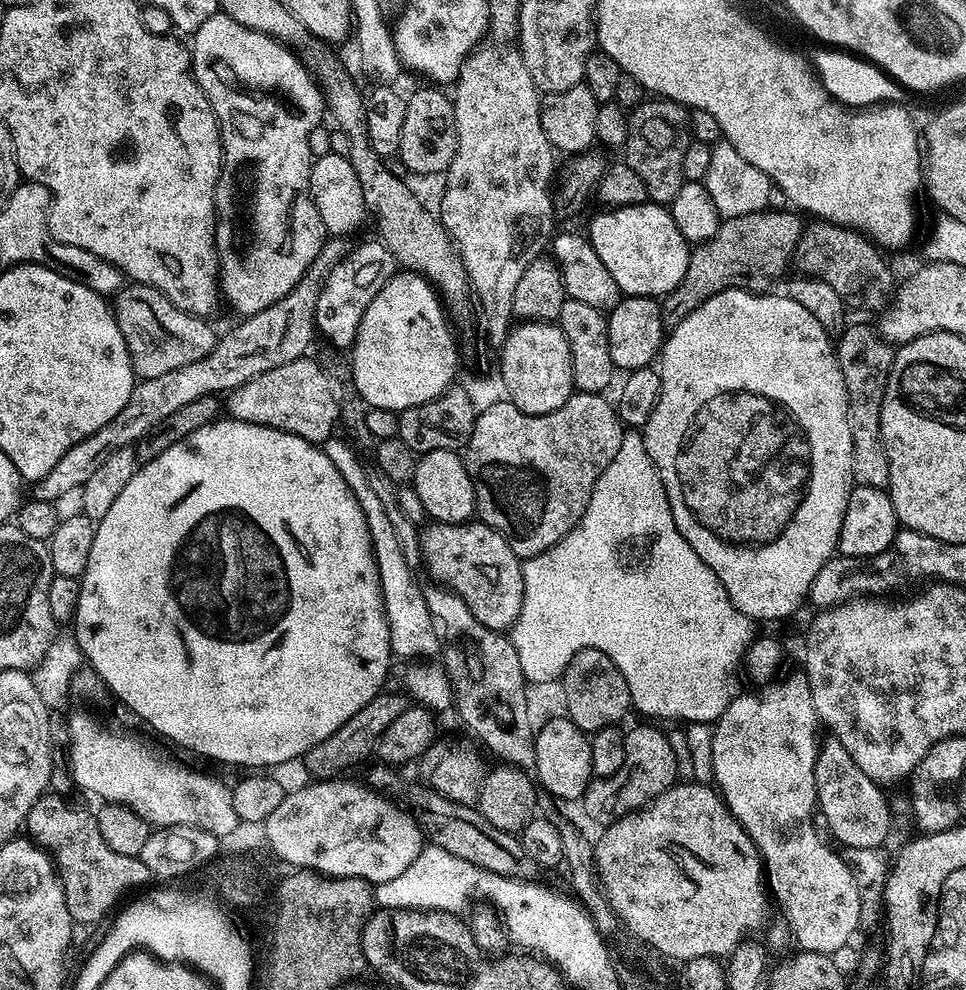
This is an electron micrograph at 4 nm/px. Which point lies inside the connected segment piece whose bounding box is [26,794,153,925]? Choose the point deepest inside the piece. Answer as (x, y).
(95, 878)

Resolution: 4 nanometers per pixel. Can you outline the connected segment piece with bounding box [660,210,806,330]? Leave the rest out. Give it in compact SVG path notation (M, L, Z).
M765 210L754 214L742 214L738 218L721 219L714 238L705 240L691 249L686 266L686 274L682 274L682 282L674 286L667 296L663 297L660 313L664 319L665 329L678 326L702 302L714 298L714 294L722 294L731 288L741 288L743 292L764 294L780 275L785 275L784 267L788 259L797 255L800 247L800 236L806 224L792 212L772 212Z

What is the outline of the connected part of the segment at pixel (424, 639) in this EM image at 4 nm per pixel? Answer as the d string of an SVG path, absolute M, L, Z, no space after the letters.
M344 438L325 440L322 445L324 452L334 462L334 470L346 478L346 486L358 498L358 506L362 506L362 514L366 514L366 526L370 530L374 558L378 566L378 578L380 589L384 599L384 613L388 619L388 630L392 651L397 657L412 656L408 658L432 658L438 652L438 628L426 608L423 598L423 590L419 583L416 584L414 569L406 564L401 547L397 543L397 535L394 534L392 523L386 518L385 509L380 499L373 493L373 488L366 480L364 471L365 461L356 455L355 450Z

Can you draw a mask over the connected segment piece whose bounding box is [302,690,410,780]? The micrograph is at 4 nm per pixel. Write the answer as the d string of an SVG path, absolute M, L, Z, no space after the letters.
M380 691L374 699L366 702L366 706L362 706L362 710L358 710L358 714L354 714L354 718L350 718L350 722L343 724L338 731L330 734L330 738L318 742L318 746L314 746L304 753L302 764L308 767L308 772L312 775L309 777L319 778L320 780L339 777L342 773L345 773L342 771L346 768L350 768L364 759L364 761L367 761L375 753L376 744L382 737L382 732L410 706L409 697L403 691L388 691Z

